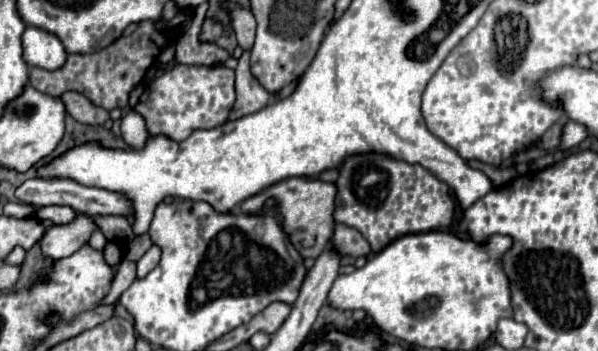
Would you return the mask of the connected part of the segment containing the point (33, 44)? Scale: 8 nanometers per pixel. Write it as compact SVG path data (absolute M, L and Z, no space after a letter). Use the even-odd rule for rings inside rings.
M28 26L22 34L22 48L24 48L24 60L28 66L56 70L66 60L66 50L62 42L54 34L42 28Z

